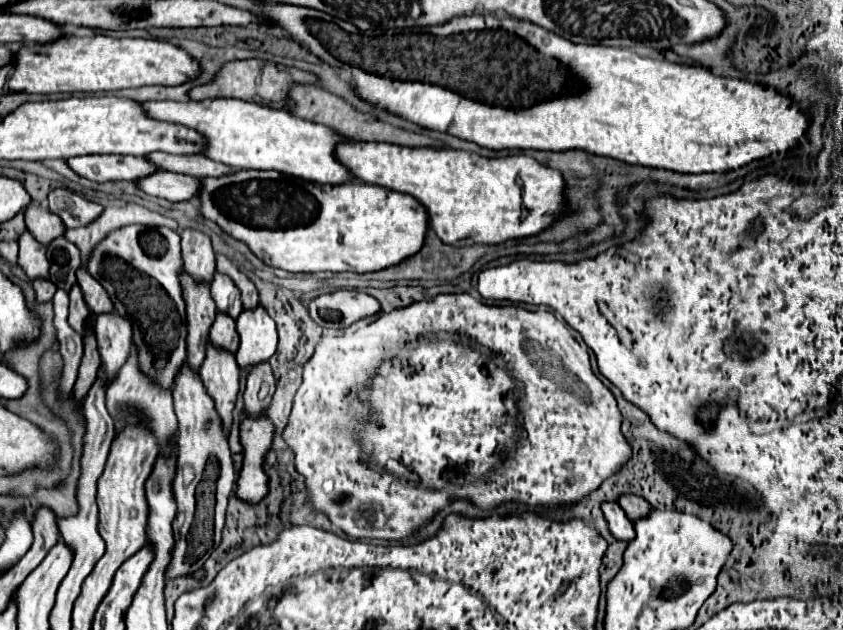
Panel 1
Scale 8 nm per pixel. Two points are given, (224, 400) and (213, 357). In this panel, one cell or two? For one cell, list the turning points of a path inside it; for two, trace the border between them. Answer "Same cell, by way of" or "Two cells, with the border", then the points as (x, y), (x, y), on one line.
Same cell, by way of (222, 392)

